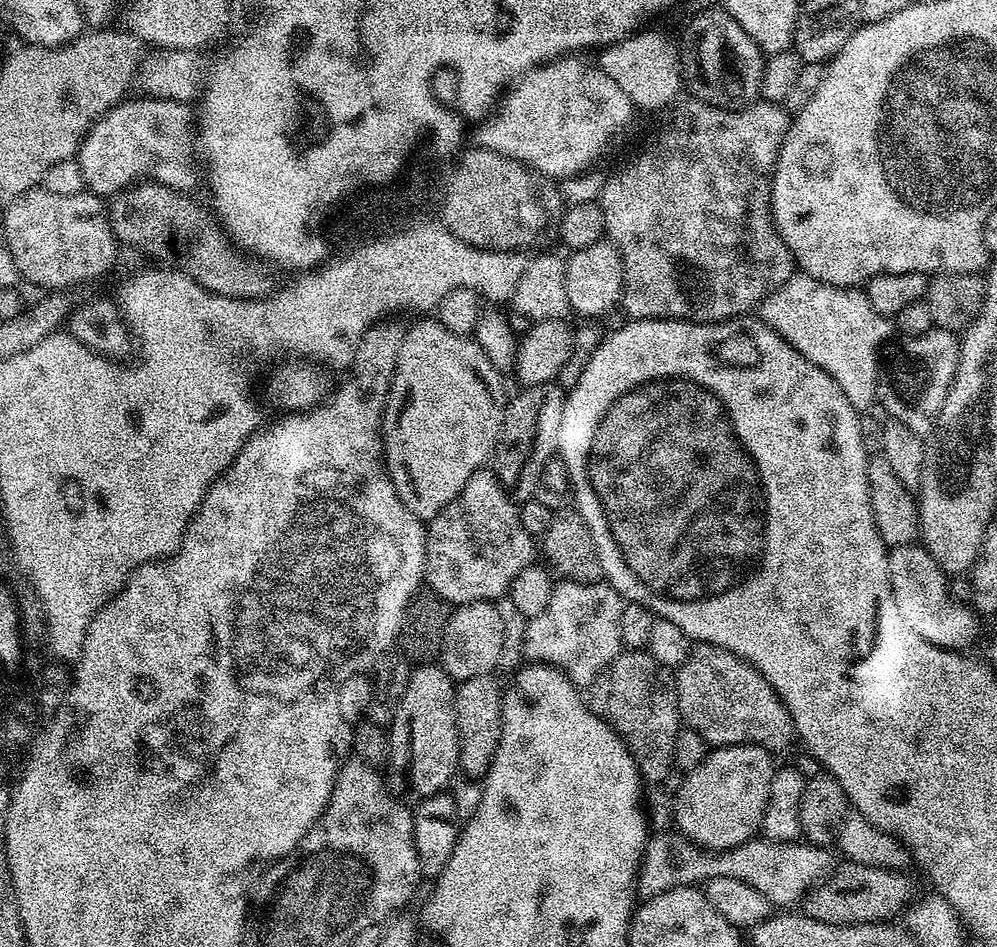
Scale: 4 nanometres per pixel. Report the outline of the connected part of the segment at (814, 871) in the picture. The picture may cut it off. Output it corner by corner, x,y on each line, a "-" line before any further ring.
671,830
672,832
660,832
651,837
648,841
648,845
644,847
644,857
640,863
640,872
636,875
636,896
641,901
654,898
658,894
666,894
666,890
674,890
675,888
691,888
693,886
703,886
708,883
709,880
714,878
738,878
738,882
746,882
746,886
754,886
754,890
758,890
758,894
762,894
767,900
774,906
780,906
780,904
788,904
784,906
792,906
792,903
803,901
804,897
821,883
833,871
834,863
832,864
832,856
827,847
818,844
809,844
807,842
797,842
791,840
790,842
778,842
777,840
765,840
763,838
753,838
742,842
742,846
734,846
733,848
721,848
719,850
713,850
710,848
699,848
692,840
686,839
685,836
681,836
679,831

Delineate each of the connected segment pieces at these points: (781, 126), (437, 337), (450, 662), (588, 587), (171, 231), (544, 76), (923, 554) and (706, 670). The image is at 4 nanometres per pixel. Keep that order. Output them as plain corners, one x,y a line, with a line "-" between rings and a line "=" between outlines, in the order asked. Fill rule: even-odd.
688,98
688,101
677,103
675,105
672,117
669,118
668,124
664,124
656,132
656,137
629,162
625,168
620,168
611,177
610,175
604,181
604,188
600,191
598,203
602,214
606,218
606,226
604,227
607,239
611,240
612,244
618,250
618,254
622,258
622,266
624,267
624,293
620,296
619,307
624,308
624,312
628,318
632,320
689,320
695,324
720,324
723,320
735,320
744,318
749,315
751,310
759,309
762,301
767,298
774,290
778,290
778,286
782,286
790,279
797,271
796,260
790,254
790,250
786,246
786,242
782,242
782,238
776,229
776,223
772,221
772,171
776,168
776,159
782,150
782,142
788,133
788,125
790,123
789,113
785,112
783,107
778,104
770,104
767,102
753,102
746,108
719,108
718,106
710,106
706,102
695,98
=
422,318
412,328
411,326
405,331
402,350
398,350
398,362
394,370
394,378
390,386
388,401
384,407
384,419
382,421
382,439
384,442
384,462
388,469
388,476
394,482
394,490
402,498
402,502
412,511
418,519
422,521
433,520
449,502
454,499
470,482
470,474
474,474
479,468
485,467
492,459
492,453
496,451
496,443
502,430
504,421
504,409
506,407
506,395
504,396
504,384
500,381
501,373
482,354
482,350
477,346
472,336
459,336
450,330
446,330
435,318
=
479,600
459,605
449,615
439,663
453,681
490,676
497,671
495,668
504,656
504,616
496,607
491,600
=
563,578
557,579
552,585
550,603
538,618
527,621
524,628
524,656
525,661
538,664
549,664
551,668
558,668
570,678
570,682
577,686
590,686
598,678
600,671
614,658
619,656
624,643
622,642
622,610
625,601
619,592
607,582
599,584
583,584
=
140,182
124,189
123,192
117,192
106,204
112,232
123,247
125,244
128,248
137,248
138,251
153,256
156,259
153,261
176,268
194,282
198,282
198,286
202,286
208,292
235,300
261,300
263,296
273,295
273,269
265,261
241,252
214,219
213,213
209,209
208,213
202,205
195,204
188,196
191,195
181,194
175,188
151,182
=
580,58
549,60
547,64
531,68
501,95
491,115
477,127
481,128
476,132
475,143
527,164
553,181
563,182
595,169
612,139
631,122
632,115
634,109
630,98
626,98
614,78
606,78
595,63
583,64
=
919,543
891,549
888,553
890,590
902,619
926,642
949,650
968,650
980,632
981,617
967,603
960,603
949,592
949,577
=
697,643
686,658
686,662
675,669
676,697
680,719
687,727
693,728
702,738
706,738
709,746
725,744
757,744
766,751
779,754
783,748
794,744
796,728
792,725
786,706
780,701
779,694
772,689
770,682
762,678
760,671
748,664
738,654
713,644

